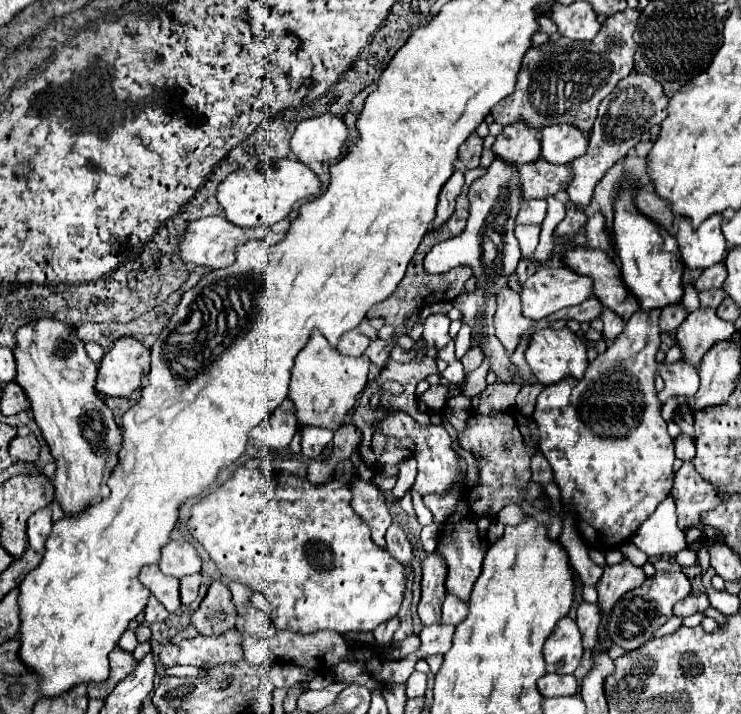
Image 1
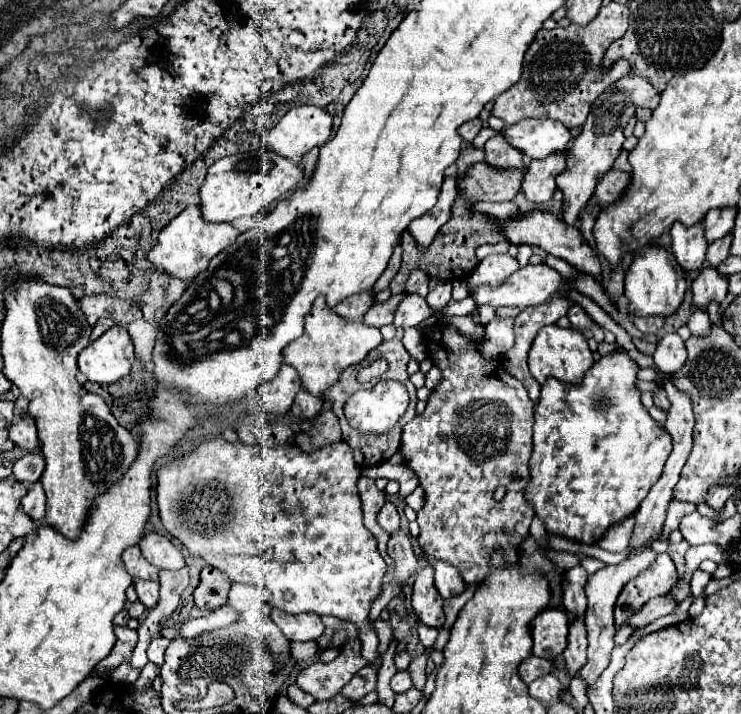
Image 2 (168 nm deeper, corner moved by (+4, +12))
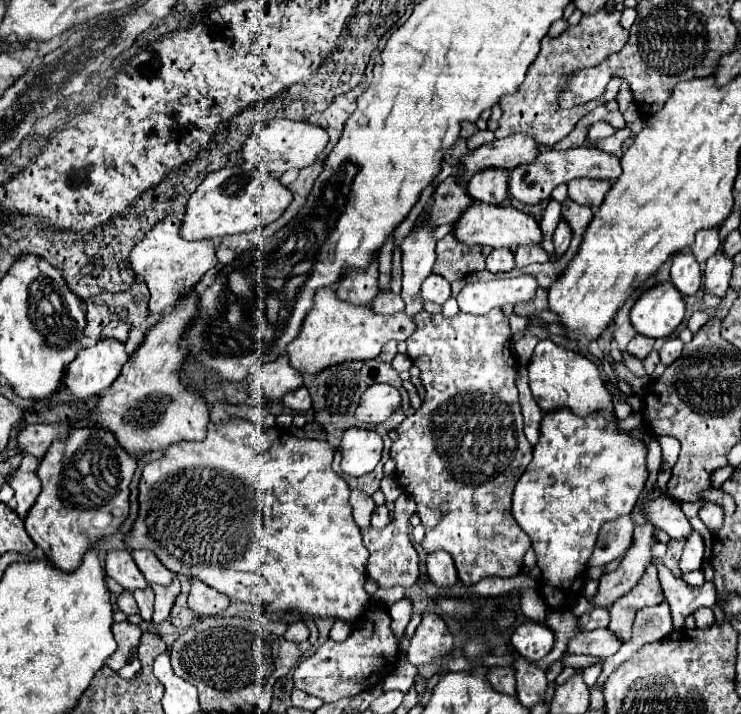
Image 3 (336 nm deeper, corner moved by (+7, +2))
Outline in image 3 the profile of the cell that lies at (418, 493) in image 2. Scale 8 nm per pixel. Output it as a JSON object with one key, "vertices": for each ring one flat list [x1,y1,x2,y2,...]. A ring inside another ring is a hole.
{"vertices":[[403,492,397,500,395,500,395,514,393,514,393,522,383,528,383,530,361,530,363,534,363,542,369,550,369,562,367,562,367,572,369,576,379,584,379,588,391,588,391,586,403,586,403,588,411,588,417,578,419,578,419,560,417,560,417,552,409,540,409,516,415,512,415,500,411,498,411,494]]}

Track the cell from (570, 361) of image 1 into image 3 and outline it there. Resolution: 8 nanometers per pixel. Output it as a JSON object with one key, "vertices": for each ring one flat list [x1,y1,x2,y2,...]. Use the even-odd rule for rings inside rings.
{"vertices":[[551,340,539,342,529,360,529,386,539,408,545,412,567,406,581,416,587,416,591,412,613,416,611,394,603,386,599,368,587,356,561,348]]}

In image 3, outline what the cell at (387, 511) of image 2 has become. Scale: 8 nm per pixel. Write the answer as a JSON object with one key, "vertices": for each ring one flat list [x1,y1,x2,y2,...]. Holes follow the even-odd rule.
{"vertices":[[383,504,383,506,377,506,373,516,371,516,371,526,373,528,383,528,383,526,389,526,391,524,391,516,389,516,389,508]]}

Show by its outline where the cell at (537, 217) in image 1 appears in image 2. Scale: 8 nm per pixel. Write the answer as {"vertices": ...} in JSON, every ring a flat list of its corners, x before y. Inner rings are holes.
{"vertices":[[566,150,554,156,546,156,542,160,532,160,526,166,526,172,522,178,524,196,534,204,542,204,550,200,556,190,554,180,564,170,566,170]]}

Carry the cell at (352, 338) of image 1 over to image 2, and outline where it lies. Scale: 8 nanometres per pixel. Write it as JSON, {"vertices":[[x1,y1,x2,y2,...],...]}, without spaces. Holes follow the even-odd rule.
{"vertices":[[372,290,370,292,360,292,358,296,350,296,342,302,336,304,336,314,340,314,342,318,346,320,358,320,366,314,366,310,374,304,374,296,372,296]]}

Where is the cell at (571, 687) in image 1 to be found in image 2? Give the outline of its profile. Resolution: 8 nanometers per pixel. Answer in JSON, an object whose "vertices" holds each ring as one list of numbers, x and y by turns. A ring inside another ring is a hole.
{"vertices":[[528,656,526,660,522,660,522,664,518,666,518,676,530,684,532,680,536,680,538,676,544,676,552,672,552,662,550,660,544,660,544,658,538,658,538,656]]}

